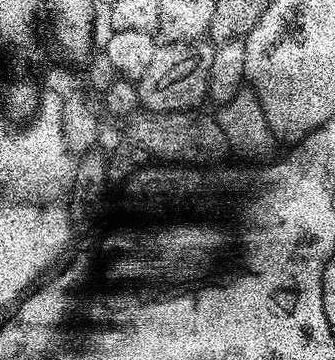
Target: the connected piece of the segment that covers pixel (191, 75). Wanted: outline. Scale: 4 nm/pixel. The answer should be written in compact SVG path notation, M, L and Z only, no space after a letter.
M202 43L158 44L151 51L151 59L139 71L134 83L137 104L143 110L155 109L158 114L172 109L181 109L184 105L200 102L205 96L205 80L207 79L207 59L210 46Z

